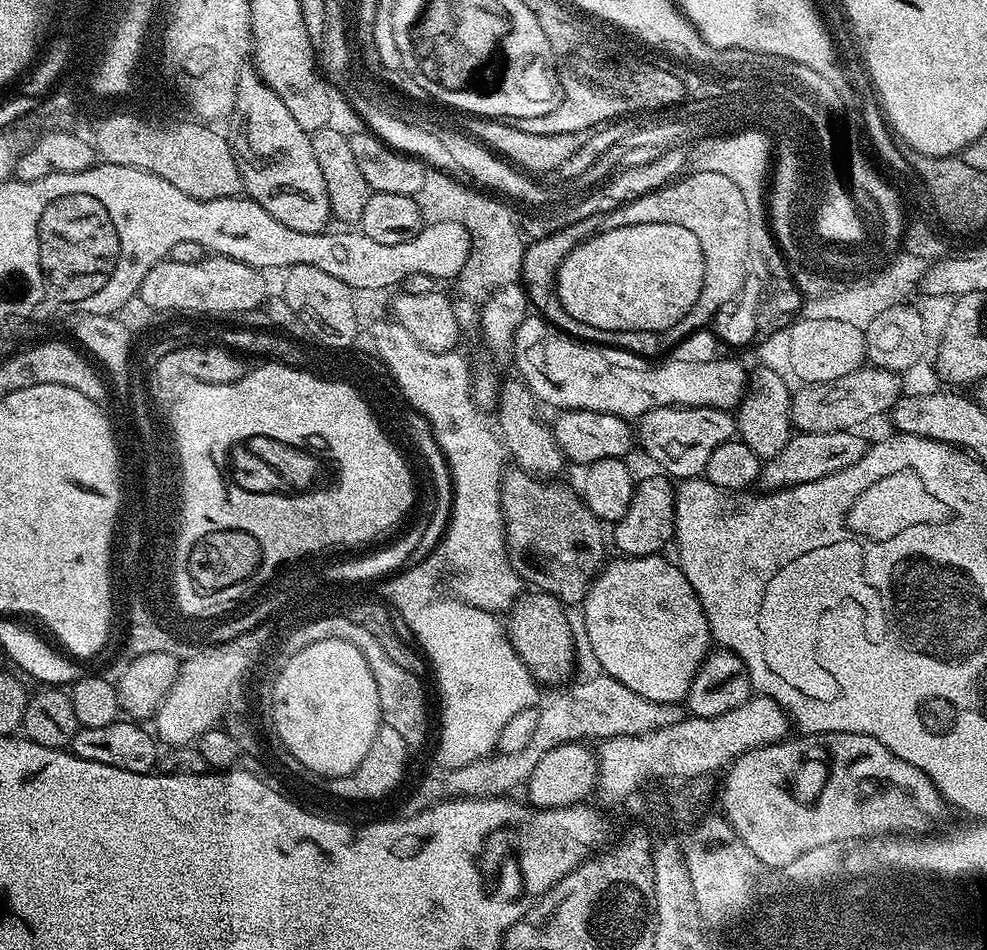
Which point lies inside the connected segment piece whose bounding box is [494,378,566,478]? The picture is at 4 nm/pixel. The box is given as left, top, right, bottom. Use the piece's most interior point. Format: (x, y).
(522, 431)

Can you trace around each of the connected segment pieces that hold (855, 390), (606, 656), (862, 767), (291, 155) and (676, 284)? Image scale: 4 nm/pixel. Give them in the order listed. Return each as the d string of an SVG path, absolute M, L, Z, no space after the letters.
M861 366L834 382L804 384L793 391L791 423L801 432L810 434L830 434L831 432L851 432L859 429L859 424L872 420L889 411L902 395L901 373L882 370L871 366Z
M663 555L629 556L609 559L587 590L582 607L586 632L597 654L603 675L612 676L622 686L630 686L634 694L650 698L650 702L680 704L692 685L693 678L714 644L714 630L702 610L698 594L690 586L679 563L663 560Z
M817 732L815 734L804 734L799 737L801 740L785 739L779 744L768 744L765 748L755 748L749 752L743 752L741 755L744 760L736 764L736 772L728 776L728 788L724 788L722 794L722 807L728 808L730 822L736 824L738 830L737 836L743 841L748 840L748 849L756 860L768 860L768 864L784 864L784 860L792 860L792 856L800 856L804 848L813 848L816 844L824 844L824 840L836 840L839 844L845 842L864 842L870 837L884 836L887 832L896 832L892 834L928 834L933 831L932 828L944 816L946 801L940 792L918 770L918 766L910 766L910 762L902 762L878 738L870 738L866 734L854 734L853 732Z
M245 66L240 72L234 110L227 117L227 124L228 145L232 147L232 153L238 162L243 191L258 206L262 206L262 210L278 218L282 226L302 234L324 232L332 220L332 211L330 198L326 194L326 182L322 182L322 170L318 170L318 161L314 159L312 137L306 130L302 130L302 126L298 126L298 122L294 122L290 110L286 110L286 102L282 102L282 98L278 98L278 94L274 94L274 90L266 86L255 67Z
M636 225L608 228L596 232L595 235L584 240L571 253L570 258L561 262L556 272L555 299L560 300L563 315L573 316L578 322L586 322L586 326L601 328L607 332L618 330L642 330L643 332L667 333L668 328L674 327L680 318L690 310L695 299L699 296L700 284L703 282L703 254L698 238L692 236L690 230L678 225Z

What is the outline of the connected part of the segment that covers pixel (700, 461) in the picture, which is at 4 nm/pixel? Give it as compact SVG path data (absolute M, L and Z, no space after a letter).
M652 408L639 417L634 428L638 448L640 444L641 450L677 481L699 477L710 454L714 454L714 446L722 446L736 435L737 417L723 408Z

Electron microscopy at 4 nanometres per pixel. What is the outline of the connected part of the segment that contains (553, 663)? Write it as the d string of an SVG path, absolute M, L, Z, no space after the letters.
M539 590L525 593L521 595L518 603L512 606L508 618L510 618L510 622L507 621L506 634L512 648L539 683L550 682L552 684L560 684L571 672L573 674L574 656L570 651L570 633L567 626L566 608L558 597Z

